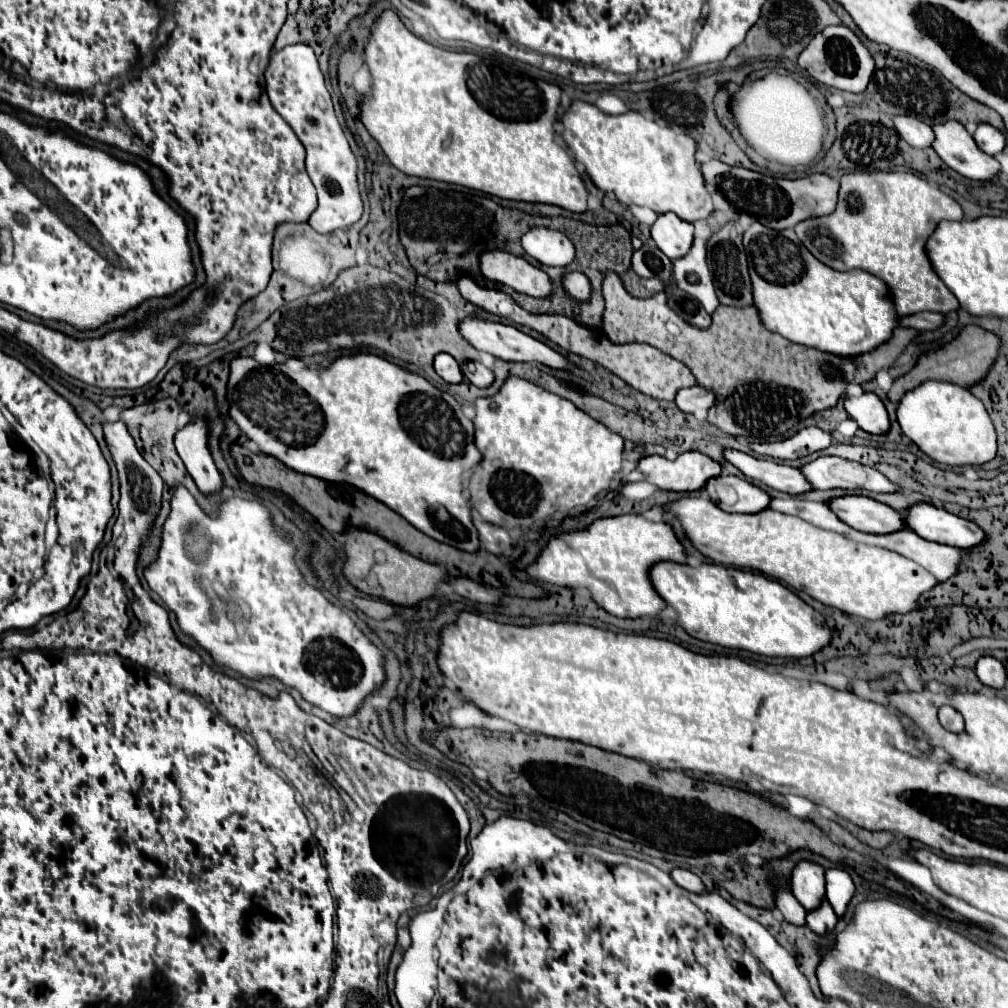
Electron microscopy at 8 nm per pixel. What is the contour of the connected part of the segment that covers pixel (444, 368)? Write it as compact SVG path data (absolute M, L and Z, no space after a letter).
M444 352L434 358L434 370L438 372L438 376L442 376L450 384L462 382L462 372L460 372L458 362L452 356L444 354Z

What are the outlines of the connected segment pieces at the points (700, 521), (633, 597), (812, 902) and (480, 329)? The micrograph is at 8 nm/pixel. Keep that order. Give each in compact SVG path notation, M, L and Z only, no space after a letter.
M690 496L690 498L682 498L682 500L674 500L670 504L664 504L662 512L670 512L672 516L676 516L682 522L682 530L686 532L692 546L700 554L712 558L714 562L724 564L724 566L758 570L766 576L772 576L788 586L792 586L798 592L806 592L808 596L812 596L814 600L818 600L826 606L838 608L846 614L860 616L866 620L878 620L886 614L896 614L896 612L906 614L918 606L918 596L922 592L926 592L938 584L930 572L926 572L922 566L916 566L912 560L900 556L896 552L890 552L890 550L884 550L878 546L856 544L842 534L822 530L818 526L812 526L810 522L804 522L798 516L782 514L782 512L776 512L770 508L756 512L756 514L728 514L728 512L722 512L716 504L712 504L710 500L706 500L702 496Z
M622 514L598 518L586 530L552 536L536 562L526 566L526 574L534 580L568 590L584 588L608 614L640 618L656 616L666 606L648 580L650 566L662 560L684 562L684 548L674 530L664 522L650 522L640 514Z
M800 862L792 872L792 894L808 912L816 910L826 896L824 868L812 862Z
M464 318L458 322L458 328L460 328L460 334L464 336L464 340L468 340L476 350L480 352L488 352L500 360L508 360L508 362L542 362L550 368L566 368L570 370L570 364L564 356L560 356L558 352L554 352L550 346L542 344L540 340L520 332L518 328L514 326L508 326L508 324L500 324L500 322L486 322L482 318Z

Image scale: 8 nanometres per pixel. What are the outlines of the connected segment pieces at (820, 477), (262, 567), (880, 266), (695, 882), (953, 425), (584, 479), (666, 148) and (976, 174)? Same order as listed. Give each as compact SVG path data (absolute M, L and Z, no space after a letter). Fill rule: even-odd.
M820 456L810 464L800 468L808 482L814 488L864 488L870 492L896 492L900 490L886 476L868 468L864 464L856 464L852 460L844 460L838 456Z
M178 486L172 500L172 514L164 524L158 562L144 576L150 588L176 612L182 632L206 648L216 664L230 666L246 678L276 676L286 686L296 688L304 700L332 716L354 714L364 700L362 694L370 694L384 680L382 652L356 628L346 612L304 582L294 564L294 546L284 532L270 524L268 510L258 502L230 498L222 504L220 516L210 518L200 510L192 494L184 486ZM206 591L212 591L212 598Z
M850 172L840 178L840 192L838 192L838 206L832 214L822 218L804 220L794 226L796 236L800 242L812 252L814 258L824 262L834 270L866 270L890 288L894 310L898 316L910 316L916 312L940 312L946 314L950 310L958 310L956 296L944 286L944 282L934 274L926 254L924 244L928 236L934 232L940 220L962 220L960 204L946 196L940 188L930 186L926 180L918 178L916 174L904 172Z
M676 868L676 870L670 872L670 876L674 878L674 882L676 882L680 888L684 888L684 890L688 890L688 892L694 892L694 894L702 894L702 892L704 892L702 880L700 880L696 874L688 872L688 870Z
M926 380L916 390L904 394L896 414L902 432L936 462L964 466L984 464L996 456L996 430L992 418L988 418L984 404L980 404L980 400L964 386Z
M508 376L504 388L492 398L480 398L474 404L474 440L482 454L482 462L470 478L470 504L478 514L502 528L534 528L554 512L568 512L574 506L588 504L600 490L608 488L620 470L624 440L604 424L576 408L570 400L550 394L542 386L518 376Z
M574 100L570 104L570 108L562 114L560 122L564 126L562 138L564 138L566 146L572 150L574 160L584 164L584 168L596 188L600 188L606 194L614 194L622 204L648 206L658 214L674 212L686 222L696 222L696 220L708 218L708 214L714 210L712 198L708 196L708 192L704 188L704 178L702 178L700 166L694 160L696 142L690 136L678 134L668 126L662 128L656 122L644 120L642 114L632 112L632 110L626 114L620 114L620 116L610 116L610 114L600 112L596 106L592 106L588 102L580 102L580 100Z
M944 122L938 126L932 126L936 140L932 148L938 152L938 156L958 174L970 178L970 180L992 180L1000 172L1000 162L994 156L984 154L974 144L974 138L966 132L966 128L960 122Z

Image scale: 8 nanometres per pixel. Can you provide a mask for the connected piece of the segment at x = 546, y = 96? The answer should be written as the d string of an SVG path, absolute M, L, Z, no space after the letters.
M384 10L380 14L380 18L378 18L376 26L372 28L370 38L368 38L368 44L364 50L364 60L366 60L366 66L372 74L372 98L366 98L360 102L360 122L366 126L370 136L380 144L380 148L384 150L388 160L398 170L402 170L404 174L410 174L410 176L460 184L460 186L480 190L480 192L486 192L490 196L498 196L498 198L506 198L506 200L546 202L546 204L562 206L562 208L572 210L572 212L584 212L586 210L588 192L584 188L584 182L580 180L580 176L574 168L574 160L568 156L566 148L560 142L556 142L554 120L556 120L556 110L560 104L560 88L556 84L550 84L544 80L532 80L530 76L520 74L520 72L512 70L510 66L500 64L498 60L492 60L492 58L480 58L480 56L468 54L468 52L450 52L450 50L436 48L436 46L424 42L422 38L414 36L410 30L406 30L406 26L402 24L402 20L396 16L394 10Z

